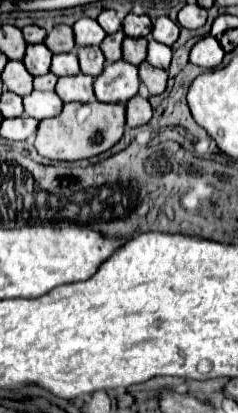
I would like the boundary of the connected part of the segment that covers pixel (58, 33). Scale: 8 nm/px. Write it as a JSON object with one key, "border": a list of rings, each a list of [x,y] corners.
{"border":[[[58,24],[54,26],[54,30],[46,36],[46,46],[52,50],[52,54],[60,54],[60,52],[74,52],[76,50],[76,42],[74,42],[74,32],[70,26],[66,24]]]}

